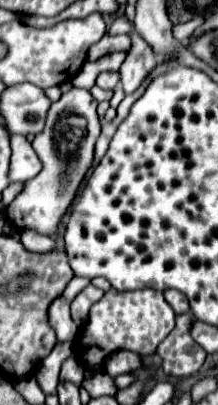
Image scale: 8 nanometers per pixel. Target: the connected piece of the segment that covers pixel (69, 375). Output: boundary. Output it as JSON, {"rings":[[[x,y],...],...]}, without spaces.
{"rings":[[[70,357],[70,359],[64,361],[64,365],[62,365],[60,381],[72,381],[72,383],[80,385],[80,381],[84,379],[84,377],[82,377],[82,371],[84,371],[84,367],[82,367],[80,359],[78,359],[78,357]]]}

